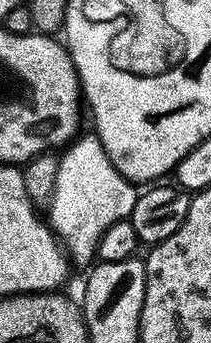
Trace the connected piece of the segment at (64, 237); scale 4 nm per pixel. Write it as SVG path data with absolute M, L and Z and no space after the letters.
M79 136L63 152L67 153L61 154L58 163L58 184L54 189L53 198L48 205L50 206L50 218L48 218L48 221L59 242L69 252L71 249L74 253L93 254L98 248L98 242L101 241L102 236L111 227L116 223L127 220L133 215L140 193L133 181L128 180L124 175L120 175L120 171L116 171L116 167L108 159L108 155L97 136L89 136Z

